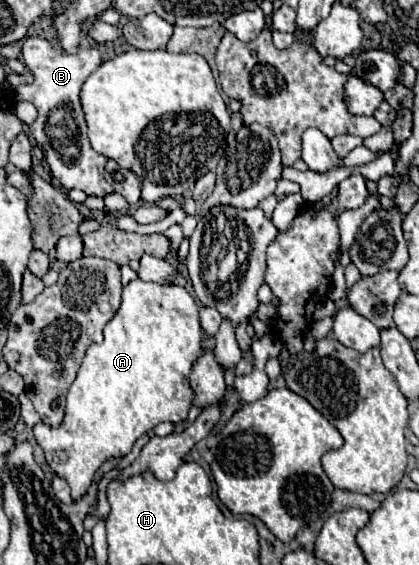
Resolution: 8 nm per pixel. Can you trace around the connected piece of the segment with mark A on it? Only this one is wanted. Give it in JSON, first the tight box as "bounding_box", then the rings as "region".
{"bounding_box":[34,280,202,500],"region":[[[132,280],[122,290],[122,304],[116,316],[104,326],[104,342],[92,344],[82,360],[82,366],[66,396],[64,420],[58,428],[46,424],[34,426],[34,436],[44,450],[46,462],[54,474],[62,476],[72,488],[72,500],[82,500],[98,468],[110,458],[122,458],[130,454],[134,442],[154,430],[160,422],[172,422],[180,426],[188,418],[188,410],[194,400],[188,376],[194,360],[202,354],[202,336],[198,306],[182,286],[162,286],[154,282]]]}

